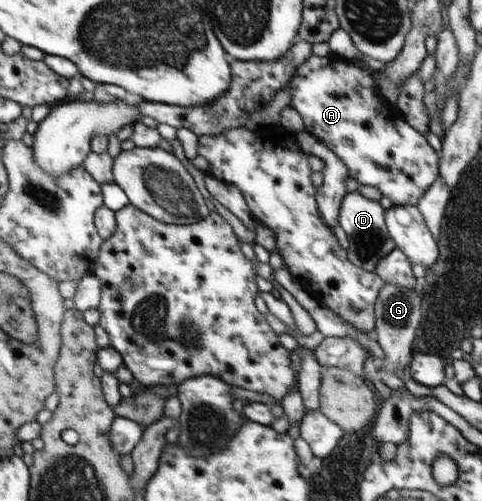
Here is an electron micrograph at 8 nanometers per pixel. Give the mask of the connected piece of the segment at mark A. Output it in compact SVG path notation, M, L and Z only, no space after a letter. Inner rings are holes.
M311 54L307 60L294 70L285 85L292 91L289 107L300 116L304 130L326 145L347 168L347 176L355 179L358 185L368 185L390 199L391 205L415 205L438 175L437 153L429 147L425 136L415 128L405 125L403 117L391 117L394 108L381 103L373 93L373 79L369 71L360 69L351 61L331 63L325 56Z

